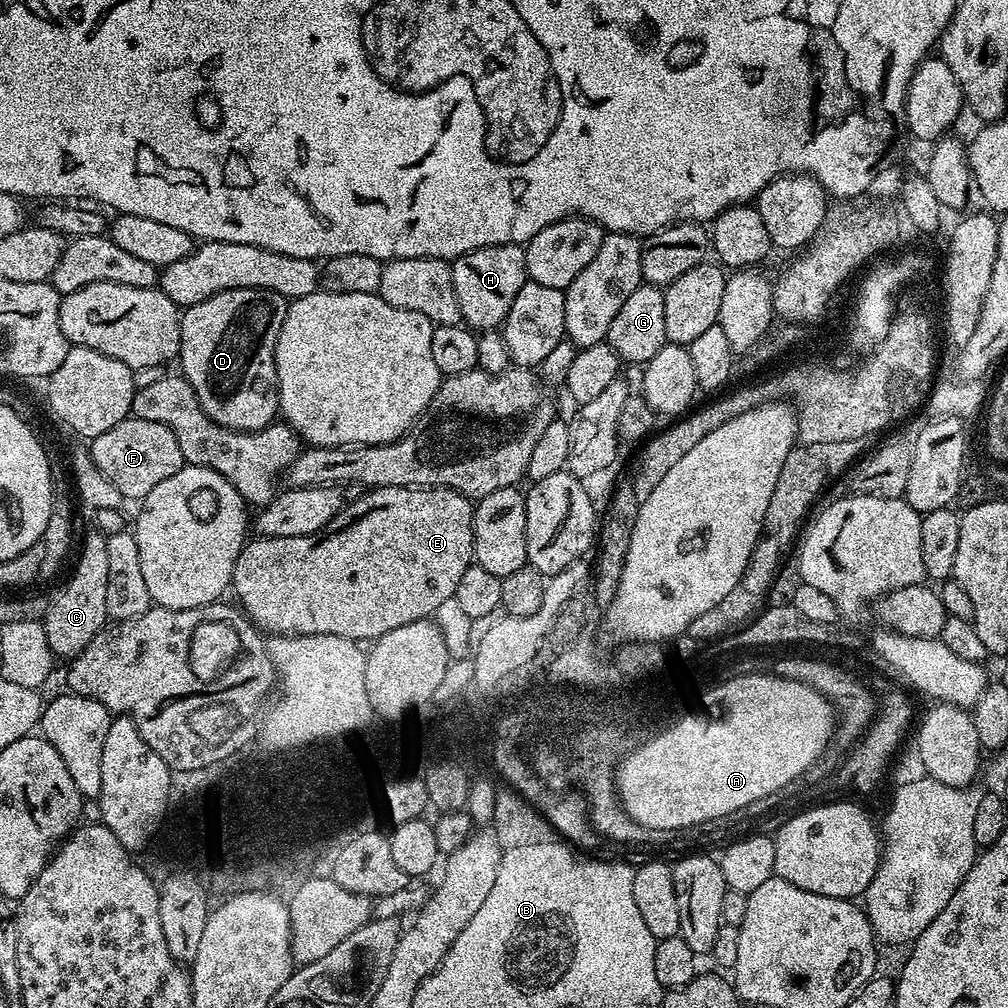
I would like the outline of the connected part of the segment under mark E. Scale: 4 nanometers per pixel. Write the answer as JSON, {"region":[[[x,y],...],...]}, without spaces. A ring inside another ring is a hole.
{"region":[[[374,488],[361,494],[353,504],[346,505],[328,523],[328,527],[324,531],[317,532],[314,536],[295,536],[294,538],[260,536],[259,538],[249,539],[238,554],[238,562],[234,566],[231,587],[234,592],[236,588],[236,596],[240,599],[238,602],[243,611],[265,633],[295,634],[297,636],[309,636],[314,633],[334,634],[347,640],[371,642],[390,630],[398,630],[398,626],[406,626],[410,622],[429,619],[438,610],[438,606],[442,606],[442,602],[455,597],[462,574],[466,574],[468,567],[474,563],[472,550],[473,515],[473,501],[462,493],[455,492],[453,488]]]}

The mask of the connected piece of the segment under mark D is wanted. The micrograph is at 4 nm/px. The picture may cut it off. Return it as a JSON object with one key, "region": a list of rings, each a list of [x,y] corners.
{"region":[[[222,290],[206,302],[187,305],[180,318],[179,371],[194,386],[202,410],[235,432],[257,432],[277,419],[278,330],[290,301],[274,290]]]}

